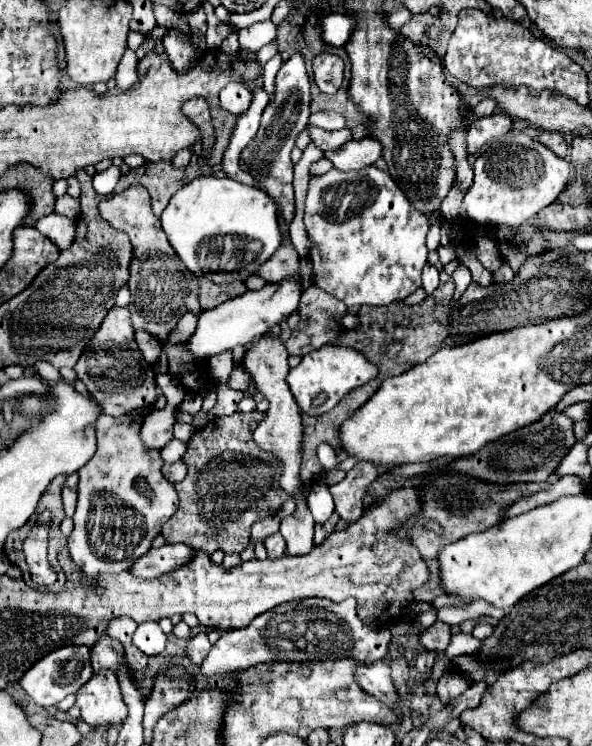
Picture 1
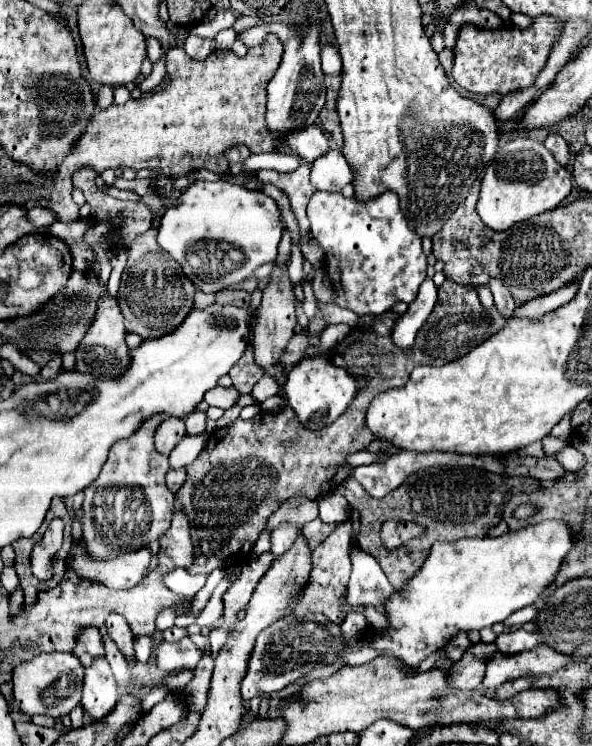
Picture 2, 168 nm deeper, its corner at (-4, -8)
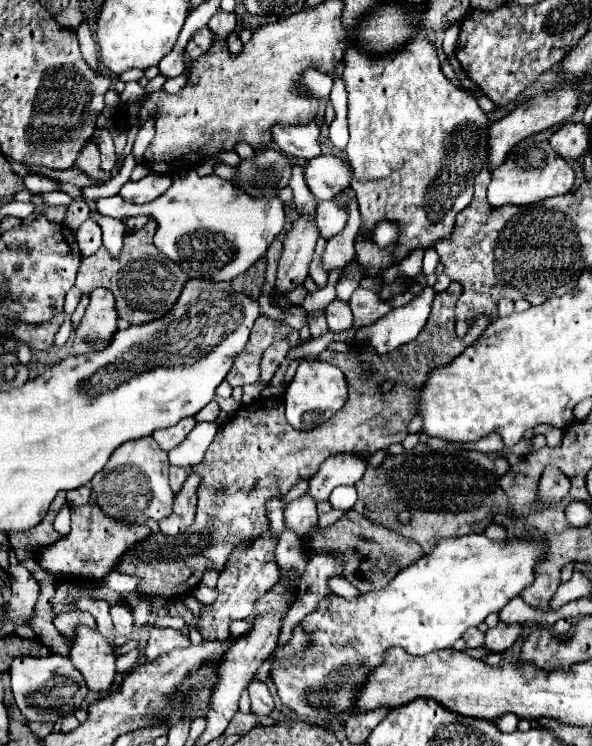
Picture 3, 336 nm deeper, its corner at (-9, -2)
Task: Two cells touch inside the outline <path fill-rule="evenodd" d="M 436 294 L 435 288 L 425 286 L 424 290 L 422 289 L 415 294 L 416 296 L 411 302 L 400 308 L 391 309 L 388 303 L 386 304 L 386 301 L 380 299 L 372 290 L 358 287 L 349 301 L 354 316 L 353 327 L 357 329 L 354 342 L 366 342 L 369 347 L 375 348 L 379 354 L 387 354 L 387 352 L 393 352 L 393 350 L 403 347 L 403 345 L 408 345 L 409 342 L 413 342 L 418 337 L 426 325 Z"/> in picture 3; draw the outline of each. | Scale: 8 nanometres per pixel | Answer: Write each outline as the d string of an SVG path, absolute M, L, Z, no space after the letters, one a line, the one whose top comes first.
M425 286L405 306L393 308L371 325L359 327L354 342L366 342L379 354L408 345L426 325L436 294L435 288Z
M362 287L355 290L349 303L354 316L353 327L355 329L371 325L391 310L386 301L380 299L372 290Z

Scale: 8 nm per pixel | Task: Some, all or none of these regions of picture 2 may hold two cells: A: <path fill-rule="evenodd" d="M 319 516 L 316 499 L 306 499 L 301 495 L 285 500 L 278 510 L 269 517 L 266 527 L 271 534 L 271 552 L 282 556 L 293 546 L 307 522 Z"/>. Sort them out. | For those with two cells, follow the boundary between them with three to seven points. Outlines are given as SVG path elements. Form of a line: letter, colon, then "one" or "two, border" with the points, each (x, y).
A: two, border (300, 527), (296, 523), (281, 522), (270, 531)

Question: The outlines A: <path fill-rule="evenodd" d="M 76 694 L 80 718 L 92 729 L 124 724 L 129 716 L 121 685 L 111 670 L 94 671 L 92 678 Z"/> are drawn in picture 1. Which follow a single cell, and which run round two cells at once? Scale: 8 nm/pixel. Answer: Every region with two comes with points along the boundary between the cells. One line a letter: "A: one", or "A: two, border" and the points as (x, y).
A: one

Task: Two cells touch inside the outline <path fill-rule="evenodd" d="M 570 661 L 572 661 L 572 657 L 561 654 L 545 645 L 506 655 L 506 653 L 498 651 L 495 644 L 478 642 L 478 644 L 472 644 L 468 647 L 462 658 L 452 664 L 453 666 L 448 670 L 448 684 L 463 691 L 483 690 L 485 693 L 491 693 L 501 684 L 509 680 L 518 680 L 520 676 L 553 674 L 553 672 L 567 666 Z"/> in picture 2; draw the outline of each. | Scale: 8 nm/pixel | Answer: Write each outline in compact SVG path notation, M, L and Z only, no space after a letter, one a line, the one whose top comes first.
M472 644L464 651L462 658L454 662L448 670L448 684L463 691L483 690L485 658L495 651L498 651L495 644Z
M545 645L511 655L495 651L485 658L483 692L494 692L501 684L518 680L520 676L553 674L567 666L570 661L572 657Z

